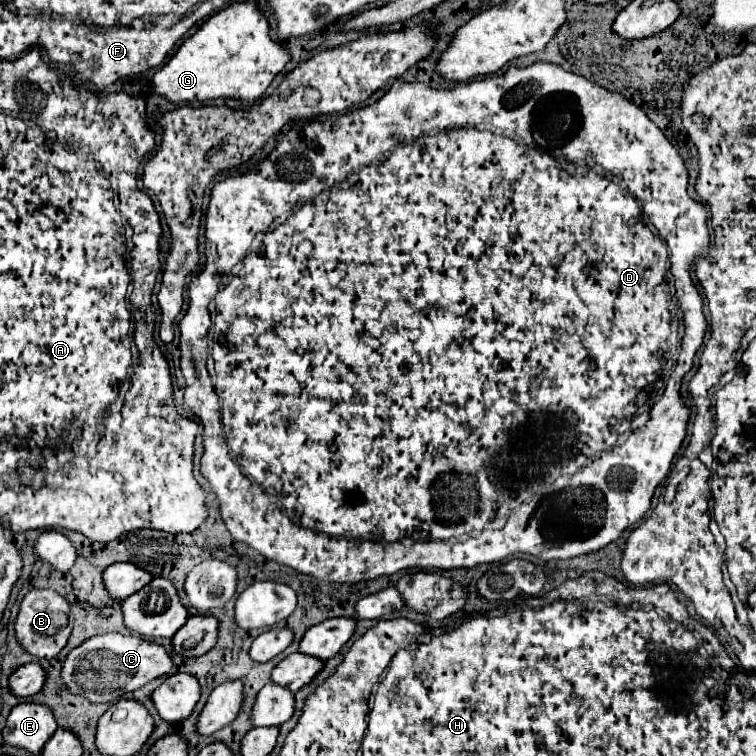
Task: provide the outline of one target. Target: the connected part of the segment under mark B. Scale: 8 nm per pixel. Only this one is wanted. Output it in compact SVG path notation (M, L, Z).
M30 590L26 594L20 606L20 614L16 618L16 636L28 654L36 656L38 660L52 660L66 646L70 632L70 604L64 596L54 590Z

